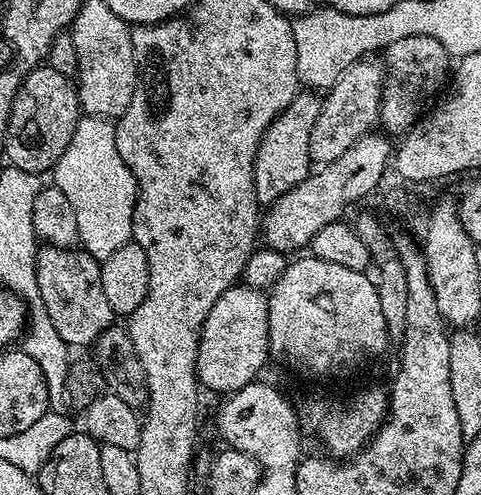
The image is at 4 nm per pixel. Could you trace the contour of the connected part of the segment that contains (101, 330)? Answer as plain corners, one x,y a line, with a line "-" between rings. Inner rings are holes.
45,246
37,253
37,278
39,294
46,303
56,333
63,342
74,349
97,343
108,328
114,327
115,317
103,295
101,261
80,247
54,248

